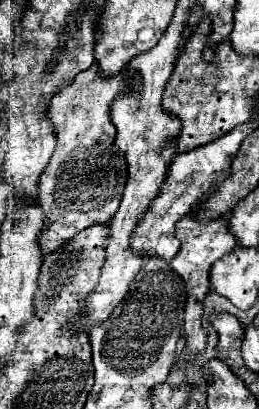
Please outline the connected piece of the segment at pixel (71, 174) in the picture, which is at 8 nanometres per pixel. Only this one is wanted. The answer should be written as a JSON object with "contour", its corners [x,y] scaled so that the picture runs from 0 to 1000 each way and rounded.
{"contour":[[[367,154],[336,174],[305,178],[274,198],[274,208],[243,213],[197,242],[189,291],[220,325],[220,364],[151,438],[151,501],[166,506],[174,535],[181,535],[181,550],[162,562],[170,621],[224,611],[259,584],[274,584],[313,560],[336,560],[367,545],[413,545],[459,511],[475,462],[490,447],[490,394],[483,394],[475,374],[459,374],[444,364],[444,311],[429,301],[421,262],[459,232],[483,232],[498,222],[529,227],[537,208],[544,208],[544,188],[529,174],[475,169],[444,188],[390,188],[382,164]]]}

